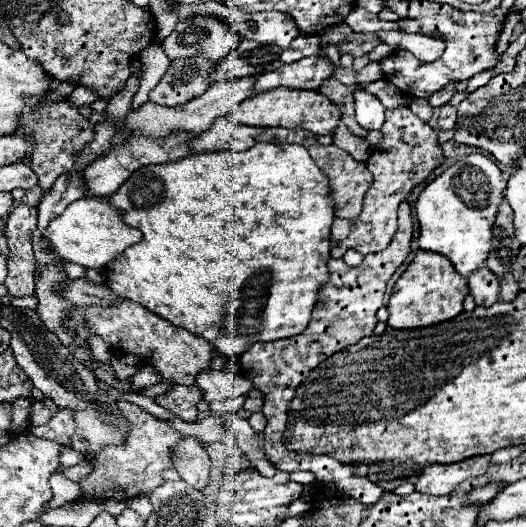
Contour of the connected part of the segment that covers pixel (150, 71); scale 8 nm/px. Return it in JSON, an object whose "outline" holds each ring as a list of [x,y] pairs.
{"outline":[[[150,44],[146,46],[142,52],[140,52],[140,62],[144,64],[144,74],[140,78],[140,86],[138,86],[138,92],[132,100],[132,108],[144,104],[148,100],[148,92],[160,82],[160,78],[164,76],[164,72],[168,70],[170,66],[170,60],[168,56],[164,54],[162,46],[158,44]]]}

